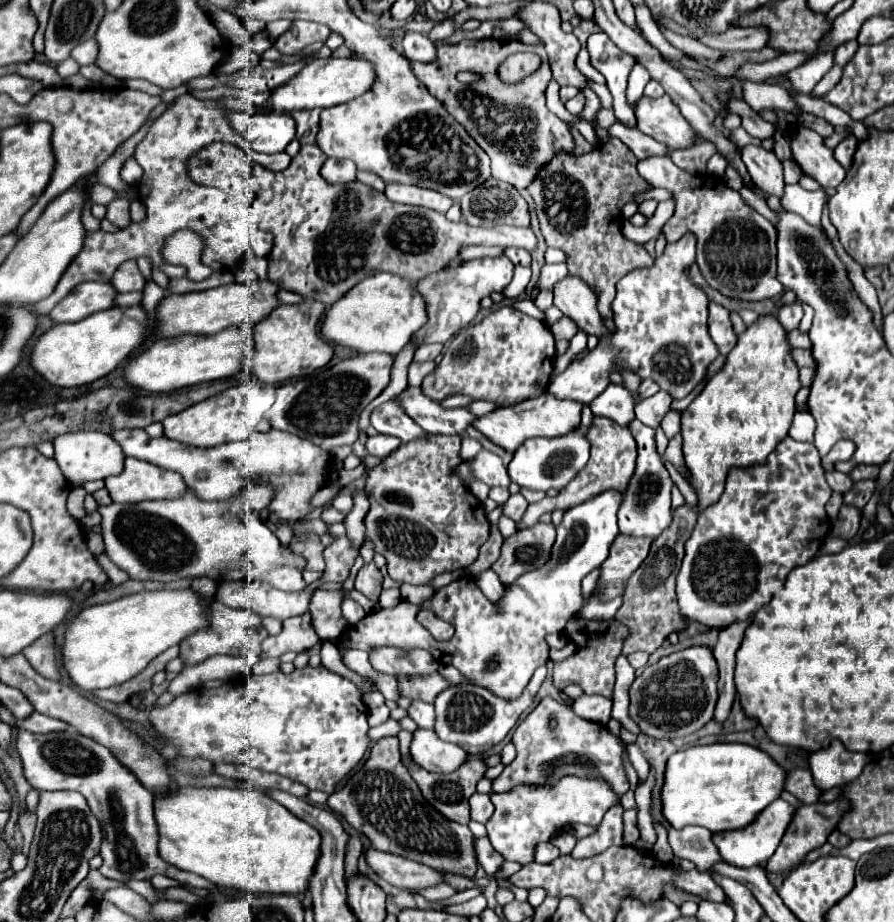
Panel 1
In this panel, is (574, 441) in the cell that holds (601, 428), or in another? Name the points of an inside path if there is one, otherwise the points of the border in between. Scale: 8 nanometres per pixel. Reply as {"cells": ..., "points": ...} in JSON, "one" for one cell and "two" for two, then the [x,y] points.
{"cells":"two","points":[[559,490],[563,489],[586,466],[590,458],[590,444],[589,440],[586,439],[586,433],[592,424],[593,416]]}

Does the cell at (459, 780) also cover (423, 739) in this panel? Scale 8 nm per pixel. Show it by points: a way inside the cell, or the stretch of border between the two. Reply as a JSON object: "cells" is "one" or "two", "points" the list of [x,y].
{"cells":"two","points":[[413,733],[410,745],[411,758],[420,767],[430,771],[430,773],[450,774],[457,771],[466,763],[469,756]]}

